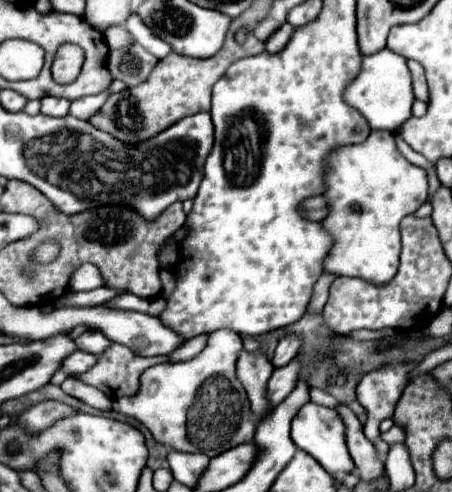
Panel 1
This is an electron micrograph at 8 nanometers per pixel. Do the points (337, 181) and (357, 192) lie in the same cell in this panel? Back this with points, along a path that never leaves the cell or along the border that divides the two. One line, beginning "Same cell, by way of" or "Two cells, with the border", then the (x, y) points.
Same cell, by way of (345, 188)

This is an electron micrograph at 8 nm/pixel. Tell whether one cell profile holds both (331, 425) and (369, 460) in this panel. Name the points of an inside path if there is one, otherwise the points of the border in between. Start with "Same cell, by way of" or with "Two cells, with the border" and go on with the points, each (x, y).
Two cells, with the border (334, 408), (334, 411), (338, 414), (338, 417), (341, 417), (342, 425), (344, 425), (345, 442), (351, 460), (353, 461), (355, 470)

